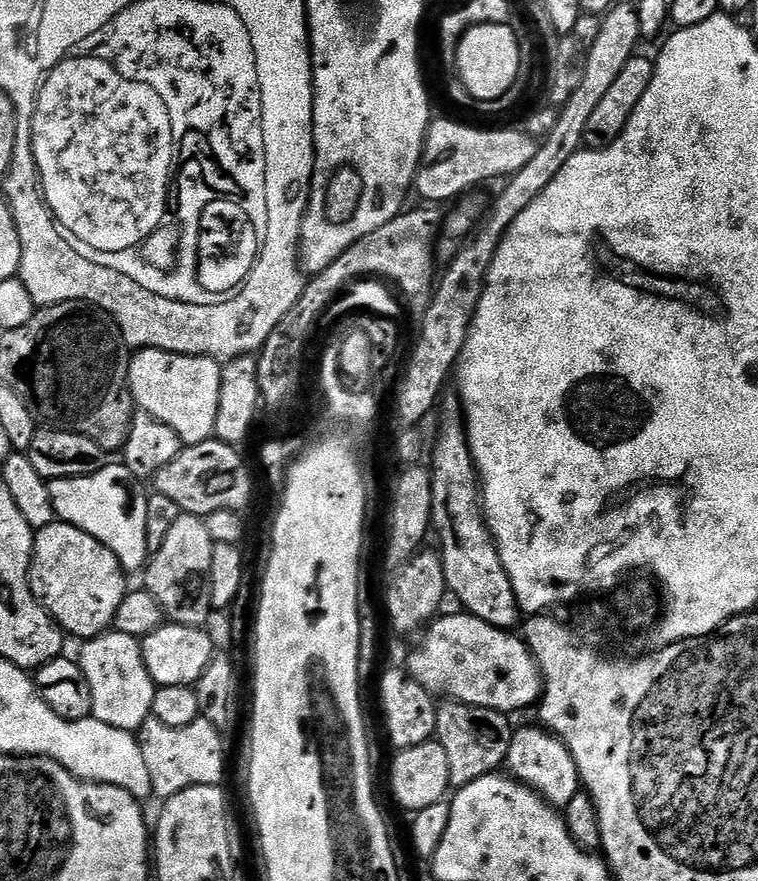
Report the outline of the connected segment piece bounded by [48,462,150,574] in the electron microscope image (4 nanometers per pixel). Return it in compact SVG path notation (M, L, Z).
M112 462L107 468L98 470L89 476L71 476L61 480L49 480L50 502L54 502L54 510L57 517L63 523L73 524L78 530L98 538L108 547L113 554L120 559L120 565L124 567L125 573L139 573L147 565L150 553L146 546L146 502L149 493L144 492L141 481L130 469L124 467L123 463Z

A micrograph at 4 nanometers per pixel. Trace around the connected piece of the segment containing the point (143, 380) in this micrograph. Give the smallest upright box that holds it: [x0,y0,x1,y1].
[128,348,221,445]

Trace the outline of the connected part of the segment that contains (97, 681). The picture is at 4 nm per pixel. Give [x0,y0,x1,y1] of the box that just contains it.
[78,630,157,731]

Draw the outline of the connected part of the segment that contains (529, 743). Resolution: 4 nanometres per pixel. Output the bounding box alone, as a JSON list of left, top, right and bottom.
[506,726,582,810]

